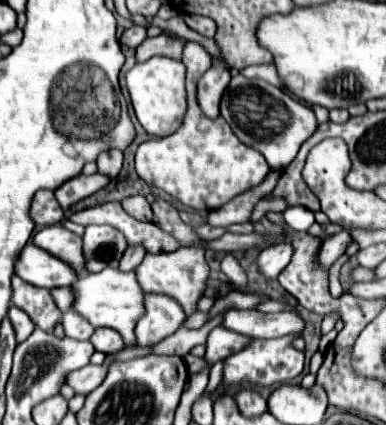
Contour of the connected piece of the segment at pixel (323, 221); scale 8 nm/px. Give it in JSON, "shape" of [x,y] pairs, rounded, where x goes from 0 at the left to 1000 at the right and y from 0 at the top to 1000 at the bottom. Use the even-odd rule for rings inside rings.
{"shape":[[[824,496],[819,501],[819,525],[834,534],[834,544],[839,544],[839,553],[870,553],[870,548],[881,548],[881,529],[865,529],[834,496]]]}

